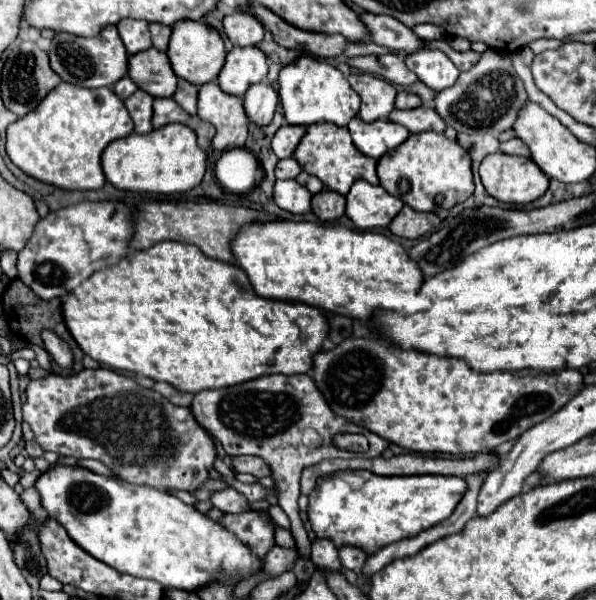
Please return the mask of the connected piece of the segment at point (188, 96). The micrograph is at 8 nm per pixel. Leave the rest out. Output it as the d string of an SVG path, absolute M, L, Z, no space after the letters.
M178 79L178 89L174 93L174 101L190 115L196 115L196 95L198 95L198 87L184 81L184 79Z

